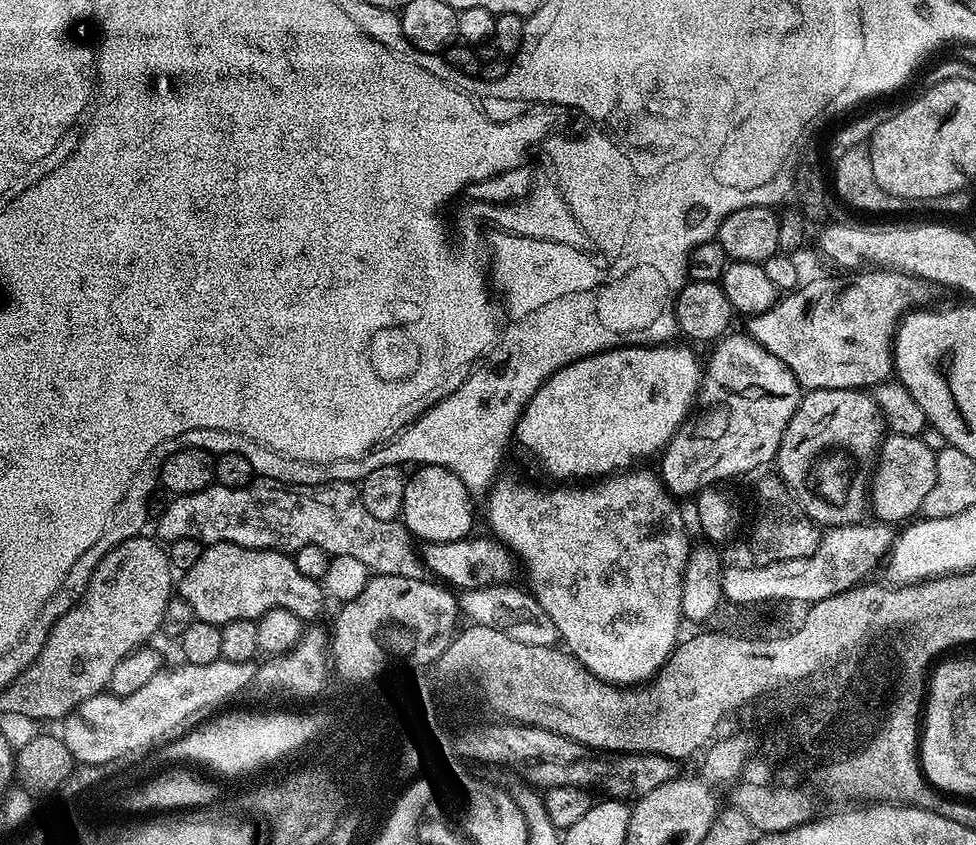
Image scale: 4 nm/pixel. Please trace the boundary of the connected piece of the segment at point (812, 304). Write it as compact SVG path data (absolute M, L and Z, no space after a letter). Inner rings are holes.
M856 270L851 274L836 274L840 276L820 276L817 280L801 283L795 291L789 291L777 299L776 304L770 309L757 316L747 317L746 328L747 335L751 336L754 342L758 342L774 358L778 358L792 373L800 383L801 389L823 389L823 388L854 388L868 390L873 386L885 383L893 375L892 350L894 347L894 337L896 335L896 326L900 323L905 312L913 307L912 304L912 284L913 277L904 272L893 272L891 270Z

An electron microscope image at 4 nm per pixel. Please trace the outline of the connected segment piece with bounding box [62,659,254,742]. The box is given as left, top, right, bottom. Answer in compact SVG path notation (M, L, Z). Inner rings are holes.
M219 659L210 662L210 666L194 666L183 662L177 664L177 668L165 667L154 674L154 678L150 678L142 690L134 690L134 694L129 696L91 696L64 717L62 724L116 724L124 726L124 732L128 726L128 732L154 732L148 734L148 740L152 742L152 736L160 736L164 728L172 728L176 720L184 720L184 712L192 712L192 708L212 710L253 683L254 668L251 663Z

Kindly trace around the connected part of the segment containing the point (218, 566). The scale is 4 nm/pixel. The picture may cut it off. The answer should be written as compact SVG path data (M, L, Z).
M230 542L205 547L202 558L179 577L178 596L190 602L195 619L221 626L239 620L257 621L275 608L288 610L301 622L309 622L323 610L326 601L321 581L298 574L291 555Z

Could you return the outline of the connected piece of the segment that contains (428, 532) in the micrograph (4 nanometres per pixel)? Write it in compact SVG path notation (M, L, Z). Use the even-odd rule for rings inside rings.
M425 464L415 469L413 476L409 475L404 481L404 501L402 502L402 523L413 537L420 542L433 544L434 542L454 542L465 539L473 531L472 507L474 501L466 486L462 486L462 478L442 466Z

